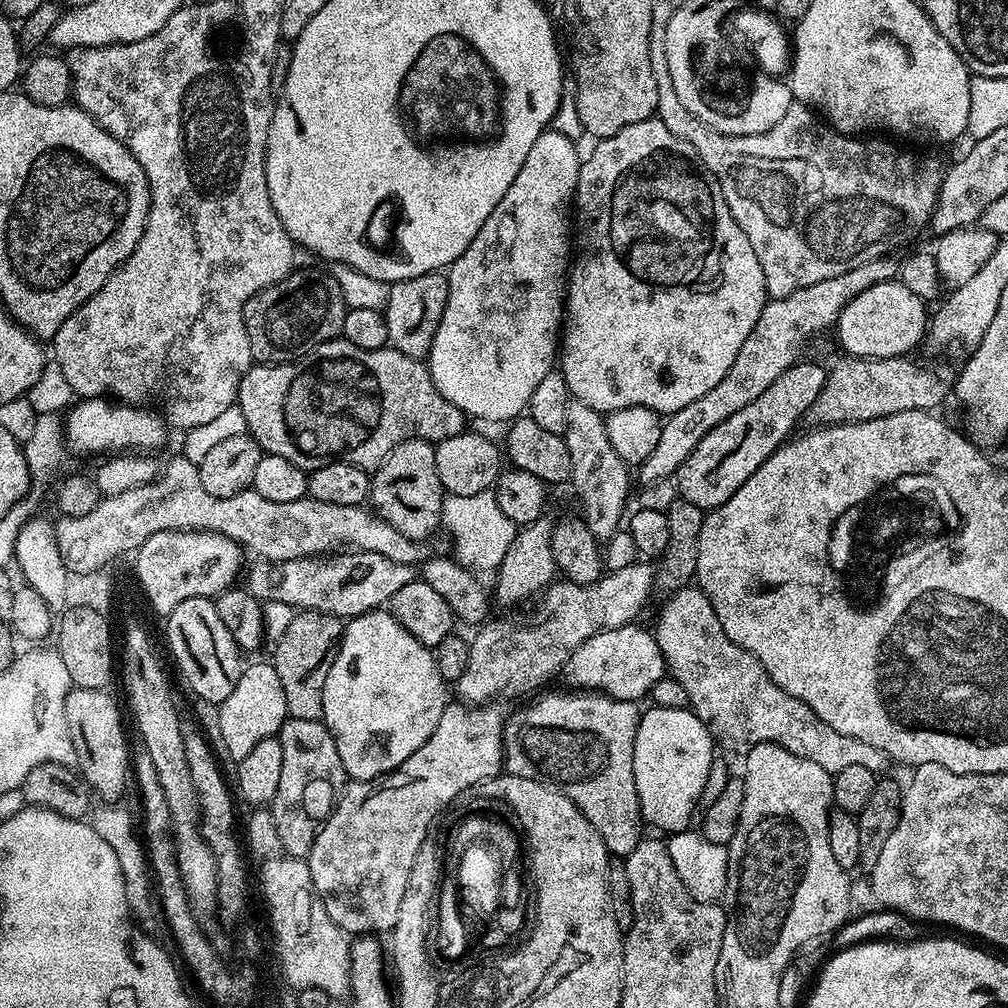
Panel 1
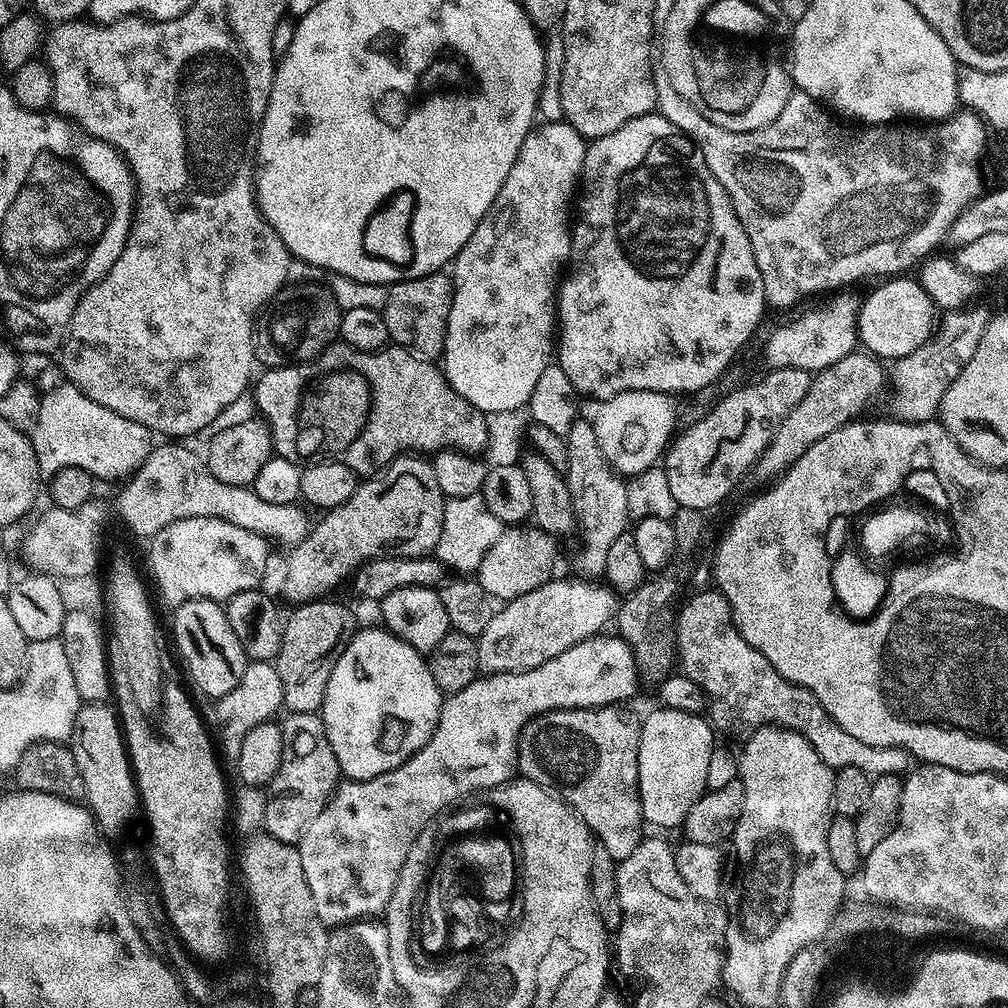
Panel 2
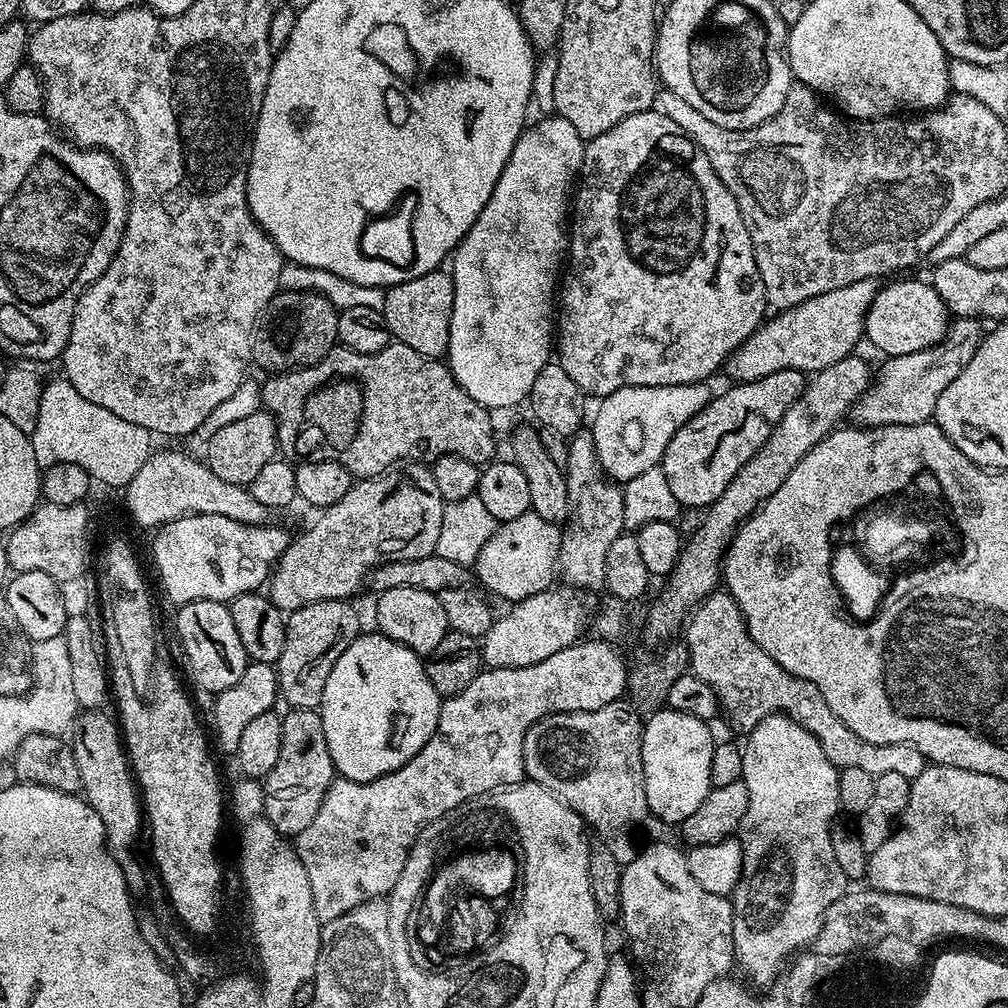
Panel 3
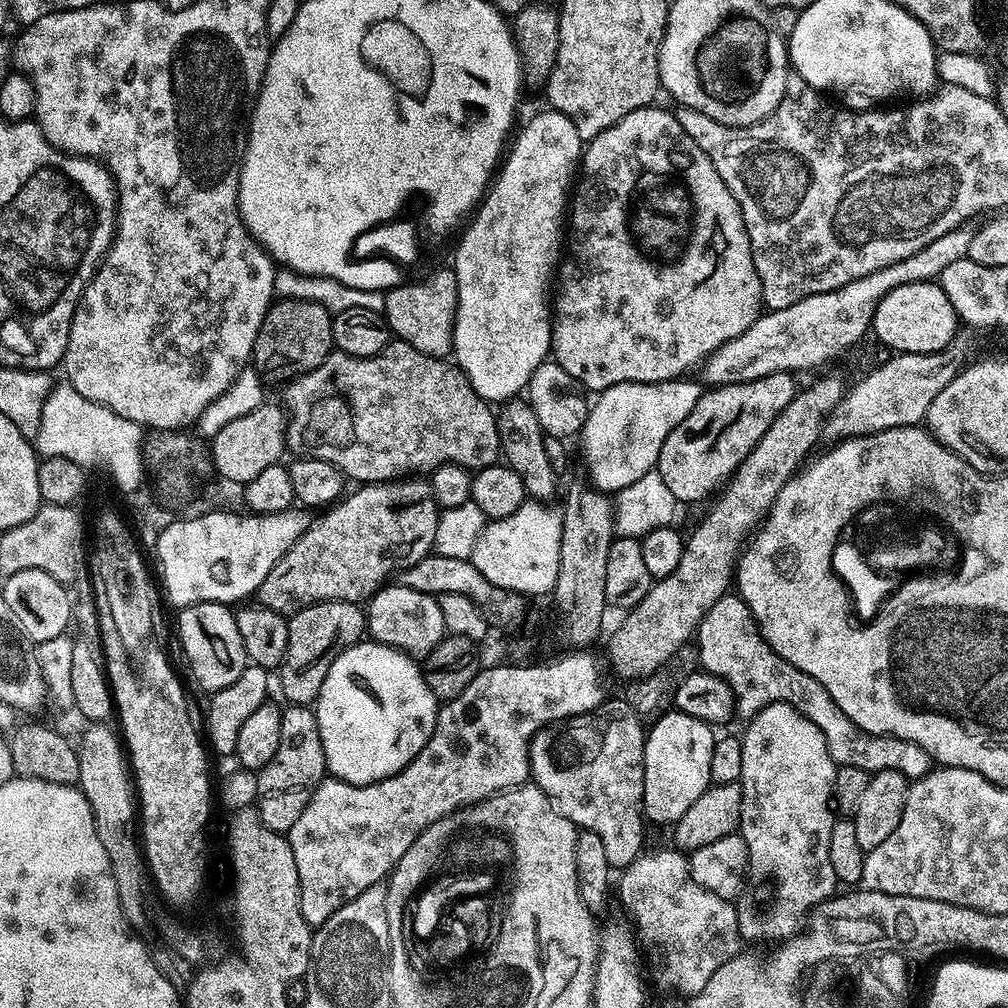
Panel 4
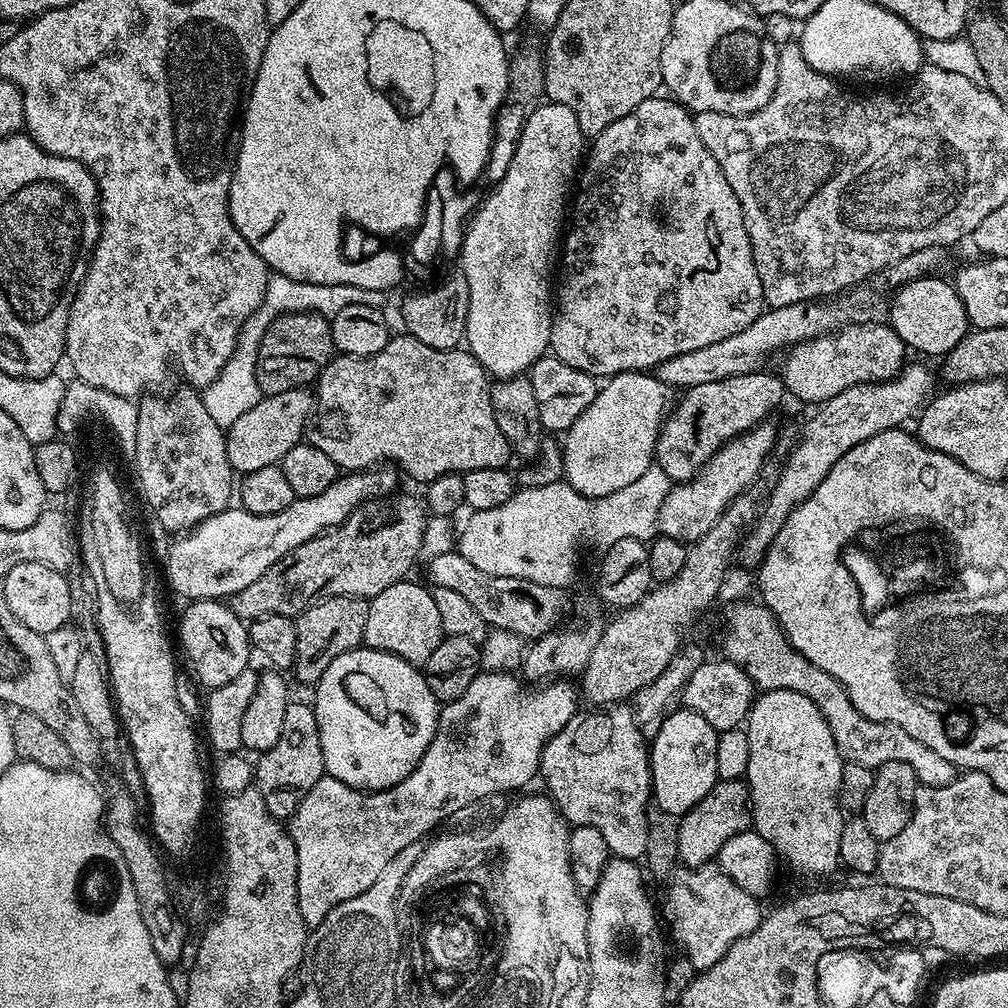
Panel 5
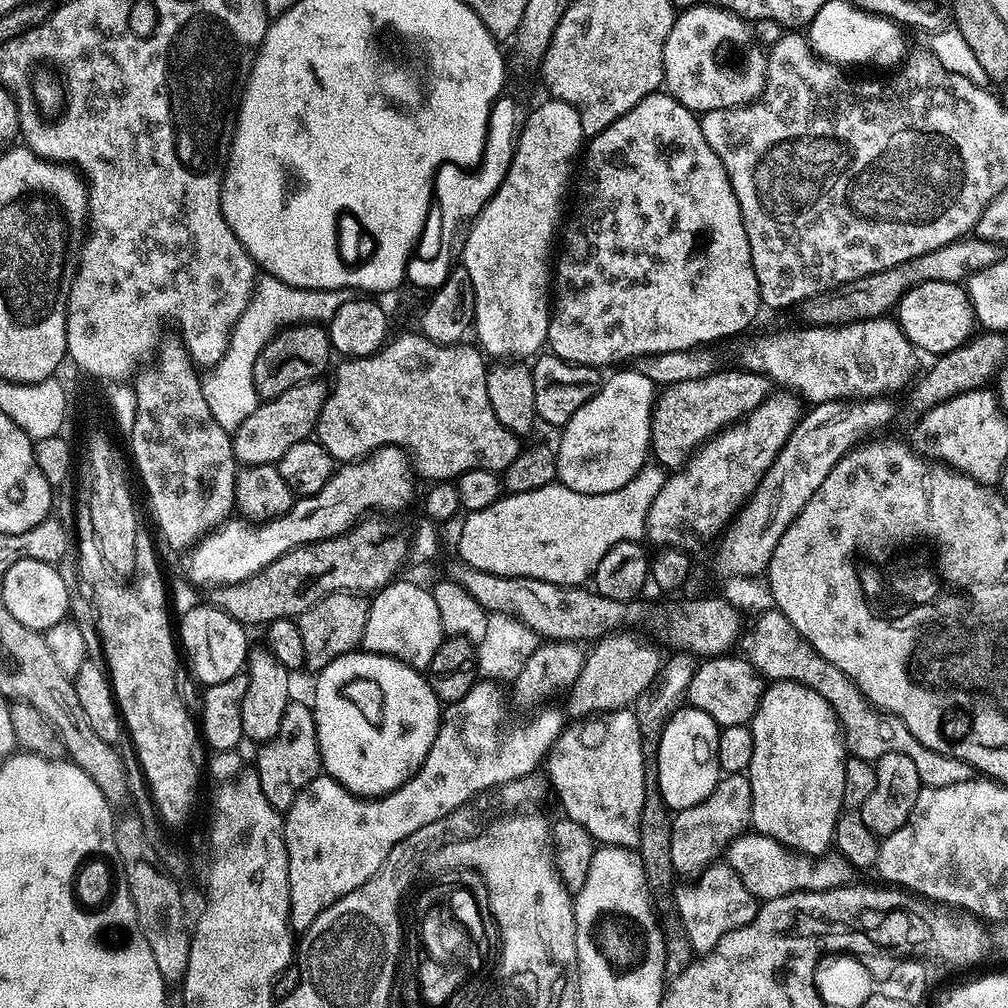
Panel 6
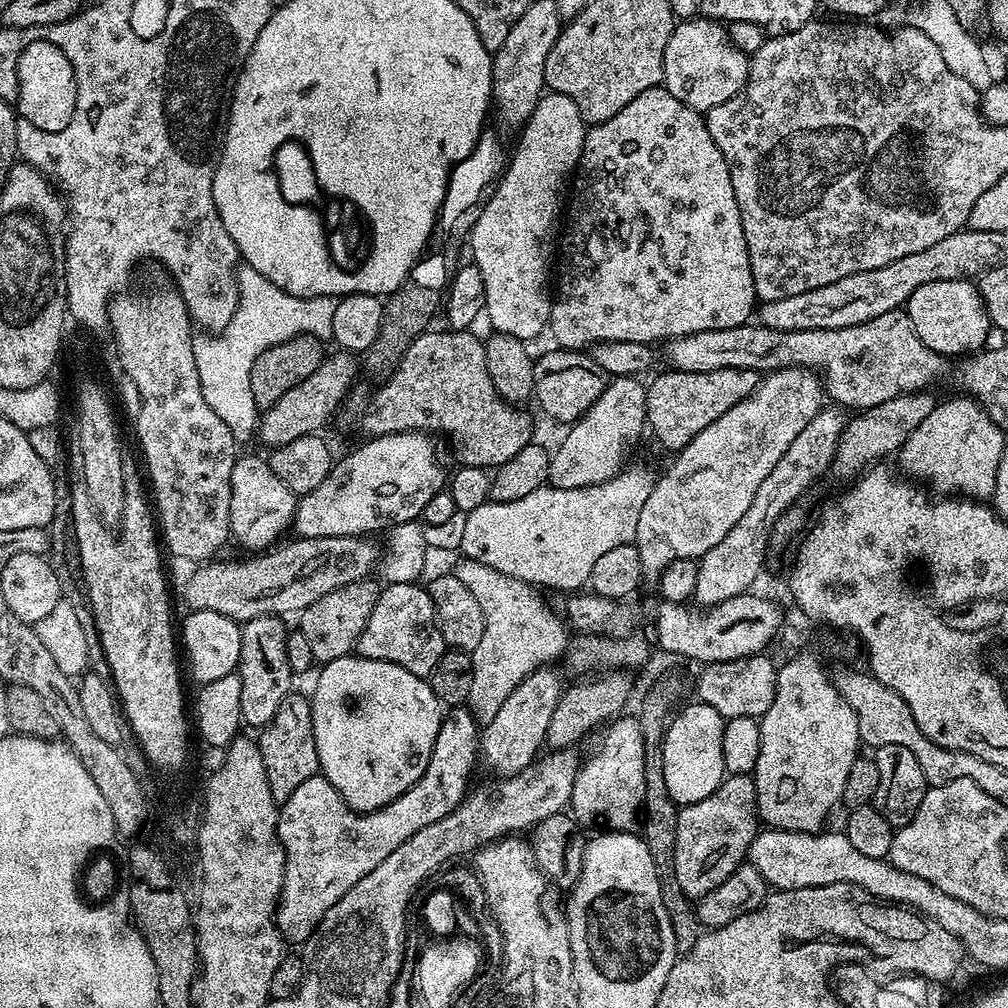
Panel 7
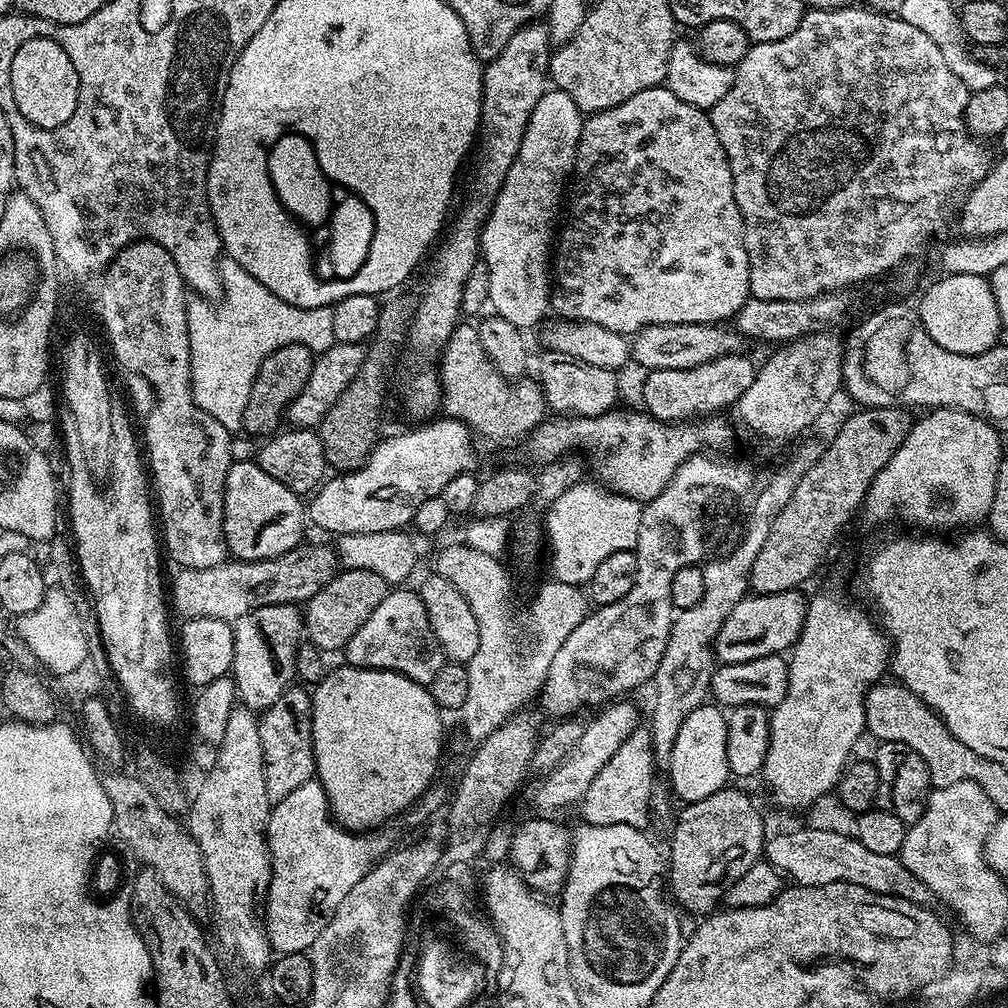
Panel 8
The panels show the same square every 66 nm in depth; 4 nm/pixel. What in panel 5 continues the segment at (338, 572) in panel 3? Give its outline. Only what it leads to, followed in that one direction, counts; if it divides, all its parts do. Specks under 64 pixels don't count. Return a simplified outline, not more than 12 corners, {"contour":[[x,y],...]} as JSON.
{"contour":[[419,495],[361,504],[230,597],[245,622],[405,579]]}

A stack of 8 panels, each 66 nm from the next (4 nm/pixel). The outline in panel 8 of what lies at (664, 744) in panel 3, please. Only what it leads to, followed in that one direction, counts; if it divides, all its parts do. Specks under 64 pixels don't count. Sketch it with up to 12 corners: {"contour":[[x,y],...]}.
{"contour":[[706,702],[682,722],[666,772],[693,804],[729,783],[728,717]]}

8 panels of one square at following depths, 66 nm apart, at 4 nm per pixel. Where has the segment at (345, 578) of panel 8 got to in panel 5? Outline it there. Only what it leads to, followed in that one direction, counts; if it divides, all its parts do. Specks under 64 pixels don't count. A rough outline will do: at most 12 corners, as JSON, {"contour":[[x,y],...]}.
{"contour":[[326,596],[295,617],[294,673],[319,684],[364,644],[369,601]]}

